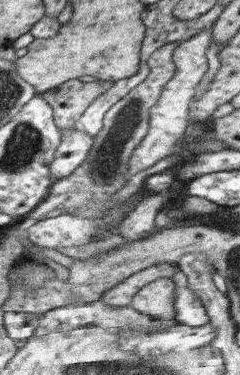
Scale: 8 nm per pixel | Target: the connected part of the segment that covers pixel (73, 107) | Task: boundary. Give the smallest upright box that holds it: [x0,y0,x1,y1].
[35,80,117,132]

